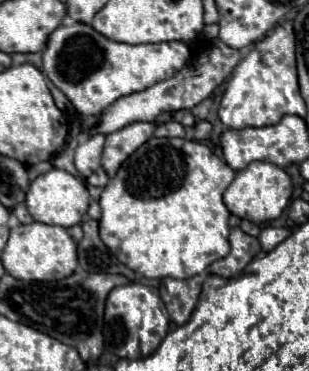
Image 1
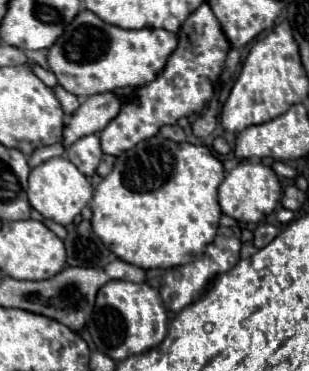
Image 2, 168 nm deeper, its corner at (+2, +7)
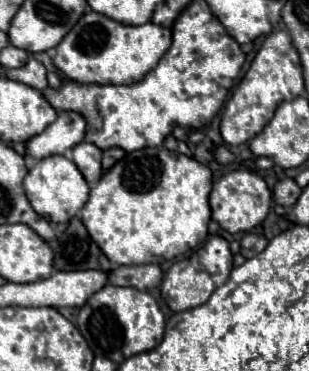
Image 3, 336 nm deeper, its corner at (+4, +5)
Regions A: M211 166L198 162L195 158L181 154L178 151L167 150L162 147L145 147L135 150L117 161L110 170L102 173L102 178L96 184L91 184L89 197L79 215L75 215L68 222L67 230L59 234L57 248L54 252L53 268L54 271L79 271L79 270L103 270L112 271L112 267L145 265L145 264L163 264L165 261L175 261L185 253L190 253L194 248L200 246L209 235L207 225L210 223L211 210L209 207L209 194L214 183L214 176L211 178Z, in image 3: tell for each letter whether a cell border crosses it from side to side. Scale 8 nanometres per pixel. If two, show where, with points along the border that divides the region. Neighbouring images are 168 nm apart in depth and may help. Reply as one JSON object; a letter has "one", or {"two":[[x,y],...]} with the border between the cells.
{"A":{"two":[[79,215],[88,236],[112,266]]}}

